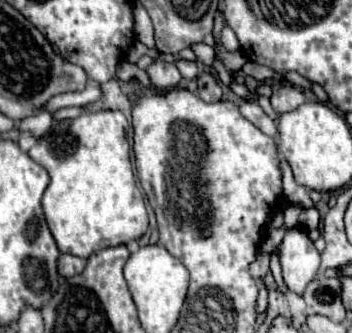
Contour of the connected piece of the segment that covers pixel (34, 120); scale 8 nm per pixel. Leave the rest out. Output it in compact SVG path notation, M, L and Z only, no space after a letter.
M38 111L38 113L22 119L22 121L18 123L18 129L20 129L20 131L30 131L30 133L38 139L38 137L42 137L42 135L50 129L52 123L54 123L52 113L48 113L48 111Z

